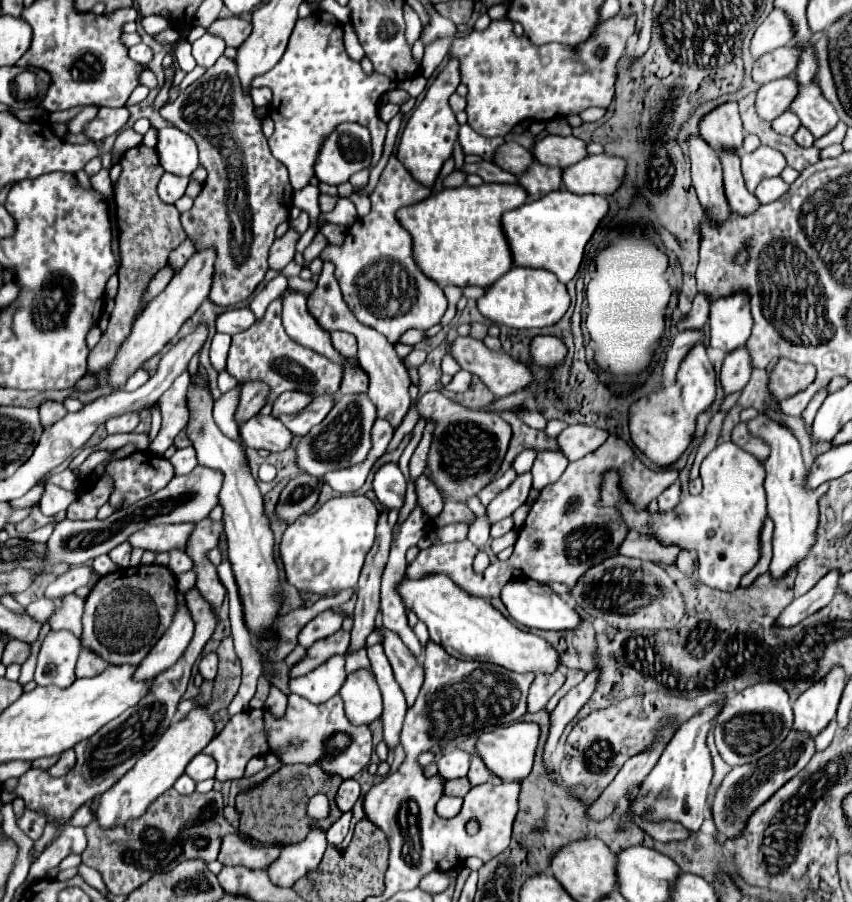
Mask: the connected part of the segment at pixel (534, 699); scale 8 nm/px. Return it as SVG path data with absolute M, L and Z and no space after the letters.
M554 672L552 676L544 676L538 674L528 690L528 712L538 712L542 708L546 708L548 700L560 690L560 686L564 684L566 676L564 672Z

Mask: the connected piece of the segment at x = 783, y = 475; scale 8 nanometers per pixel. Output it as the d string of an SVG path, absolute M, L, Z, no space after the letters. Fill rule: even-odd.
M760 412L756 418L748 420L746 426L750 428L752 436L758 436L762 442L768 444L770 454L762 462L766 470L766 480L764 488L768 494L768 516L774 522L774 558L770 564L772 576L782 576L792 564L798 564L810 550L810 546L816 542L816 524L818 524L818 498L828 490L828 486L820 486L816 490L808 490L804 486L804 476L806 476L806 466L802 460L800 444L794 436L794 432L772 420L768 414Z

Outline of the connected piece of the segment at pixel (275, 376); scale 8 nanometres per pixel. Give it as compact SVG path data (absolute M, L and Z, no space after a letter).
M282 298L274 300L266 314L256 320L248 330L234 334L230 352L228 352L228 364L226 372L236 378L238 384L244 382L262 382L268 386L268 400L266 404L274 404L274 400L282 392L304 392L312 396L330 394L338 398L340 382L342 382L342 368L328 358L292 342L292 338L284 332L282 326Z

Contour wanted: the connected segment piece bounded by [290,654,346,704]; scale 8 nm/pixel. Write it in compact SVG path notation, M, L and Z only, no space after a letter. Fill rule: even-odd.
M332 656L324 664L320 664L316 670L312 670L306 676L290 680L290 692L320 704L338 694L346 680L346 670L344 670L344 656Z

